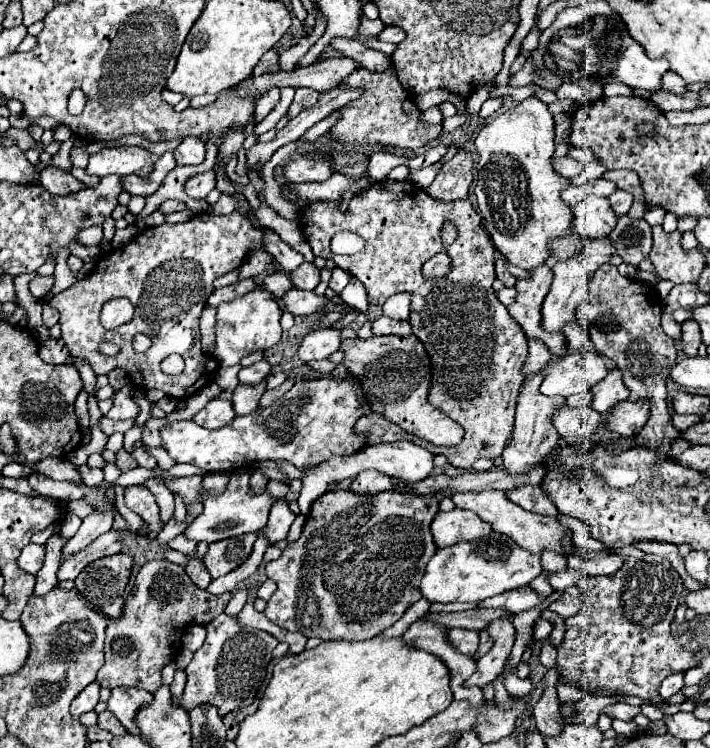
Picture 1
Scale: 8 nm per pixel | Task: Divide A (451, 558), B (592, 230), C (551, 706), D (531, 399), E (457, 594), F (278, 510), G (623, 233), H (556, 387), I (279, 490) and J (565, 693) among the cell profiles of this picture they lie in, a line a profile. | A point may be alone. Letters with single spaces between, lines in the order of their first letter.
A E
B
C
D
F
G
H
I
J

